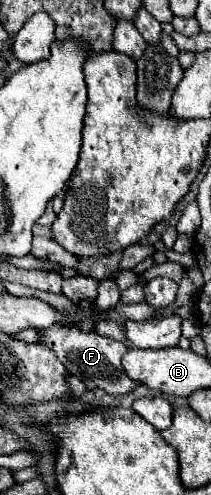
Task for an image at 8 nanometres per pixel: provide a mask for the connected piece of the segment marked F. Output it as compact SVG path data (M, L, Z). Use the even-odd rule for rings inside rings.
M50 326L50 330L40 330L40 344L48 346L56 352L58 360L66 366L70 374L84 382L94 382L98 388L108 394L126 394L136 388L122 368L122 356L126 354L126 344L108 336L100 336L96 332L84 332L74 326Z

